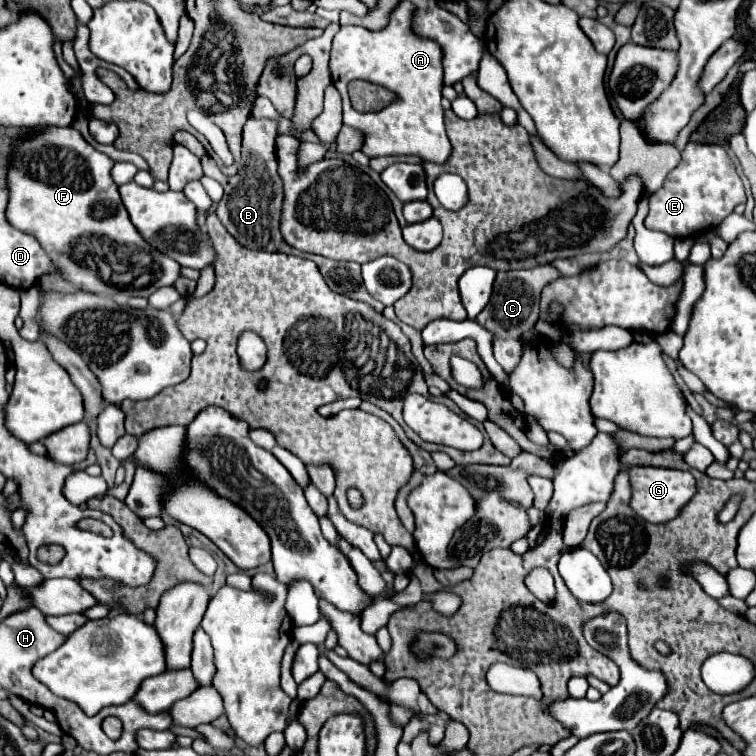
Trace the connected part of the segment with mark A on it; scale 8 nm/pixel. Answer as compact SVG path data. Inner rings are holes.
M400 2L396 12L392 14L390 24L378 32L370 32L358 26L342 26L332 42L332 84L336 86L344 102L344 124L366 134L362 146L362 152L366 156L376 158L416 154L424 162L444 164L452 154L452 144L444 130L444 110L440 106L442 50L436 42L414 36L408 24L412 10L414 6L410 2ZM356 78L386 86L396 94L396 98L378 112L356 112L346 94L346 86Z

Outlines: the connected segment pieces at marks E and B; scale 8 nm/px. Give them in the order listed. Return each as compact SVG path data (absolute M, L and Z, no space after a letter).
M688 142L680 164L668 174L664 186L650 196L650 212L644 226L666 232L674 238L690 238L718 226L740 202L746 202L744 186L726 150L716 144Z
M266 120L266 122L246 122L244 126L244 140L242 140L242 160L240 160L240 170L236 176L232 178L220 178L218 182L224 186L224 198L220 200L218 208L216 208L216 216L220 218L220 222L226 226L226 230L246 248L252 250L264 250L264 252L282 252L282 246L286 244L280 230L278 230L278 222L280 222L280 214L282 214L282 206L284 206L284 184L280 180L278 172L278 162L276 162L276 144L274 138L276 134L274 130L274 122Z

